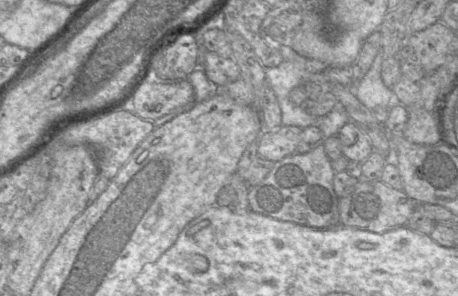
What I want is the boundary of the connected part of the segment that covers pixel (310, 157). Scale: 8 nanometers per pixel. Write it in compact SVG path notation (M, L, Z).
M323 144L308 153L294 153L274 162L263 181L249 187L249 209L277 220L312 228L335 227L340 224L339 197L333 187L335 173Z

